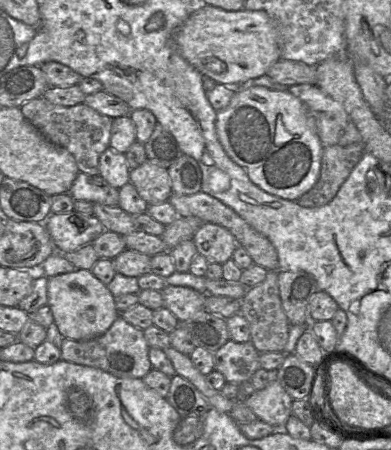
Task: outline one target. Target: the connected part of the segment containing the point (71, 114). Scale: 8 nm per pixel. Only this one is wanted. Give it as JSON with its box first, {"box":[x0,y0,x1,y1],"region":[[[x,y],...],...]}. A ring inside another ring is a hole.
{"box":[20,97,113,175],"region":[[[43,97],[32,99],[20,106],[24,117],[51,143],[70,152],[80,172],[99,175],[99,157],[110,147],[113,119],[86,104],[70,107],[56,105]]]}

